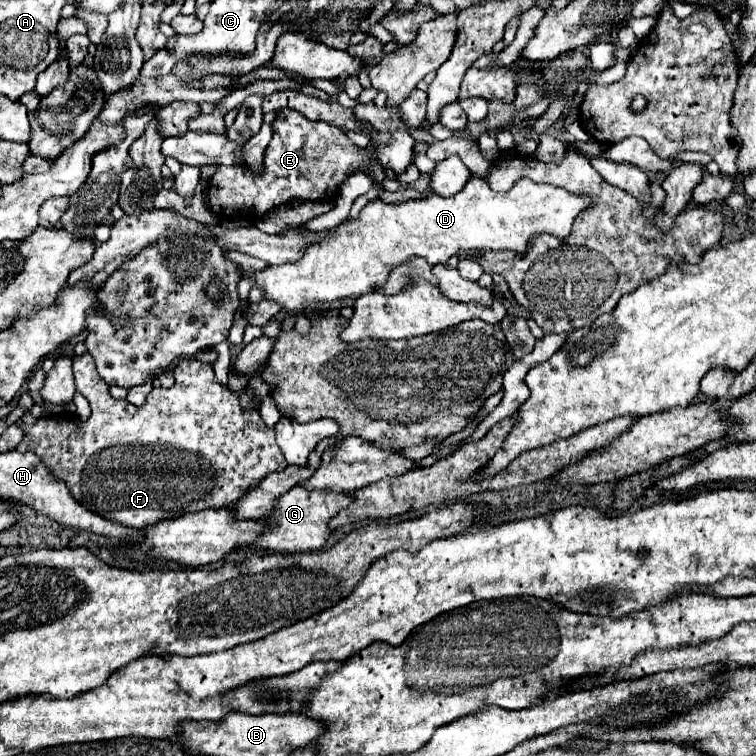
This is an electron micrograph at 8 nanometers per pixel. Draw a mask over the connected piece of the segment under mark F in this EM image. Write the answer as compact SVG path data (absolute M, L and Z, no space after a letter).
M184 359L176 365L174 377L176 383L170 389L154 387L148 393L144 407L112 399L110 419L106 413L94 413L86 423L76 417L50 415L46 419L38 419L34 425L24 425L24 439L16 449L38 455L50 473L64 481L72 497L88 511L132 529L142 529L150 523L196 513L208 507L226 507L248 487L258 485L266 473L280 471L288 465L274 439L274 429L266 427L258 409L244 411L240 407L240 393L232 393L228 387L220 385L210 363Z

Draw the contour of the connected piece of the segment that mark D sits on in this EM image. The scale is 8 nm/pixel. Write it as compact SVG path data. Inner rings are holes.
M472 177L464 185L464 189L452 197L440 197L428 193L426 199L410 199L394 205L386 205L374 199L360 211L358 219L344 219L340 225L330 229L326 237L306 245L298 261L284 265L268 265L266 269L256 271L254 275L246 273L242 267L238 271L242 277L254 279L254 287L260 287L264 291L264 299L278 303L282 309L290 313L300 313L306 309L314 309L316 305L322 303L334 303L344 297L360 297L376 291L376 287L386 283L392 267L410 257L424 257L430 265L438 265L438 263L446 263L458 251L470 251L470 249L524 251L528 239L536 233L552 233L562 239L570 233L574 217L588 205L590 205L588 197L574 195L562 187L532 183L530 179L520 179L510 191L496 193L488 187L486 181L482 181L480 177Z

